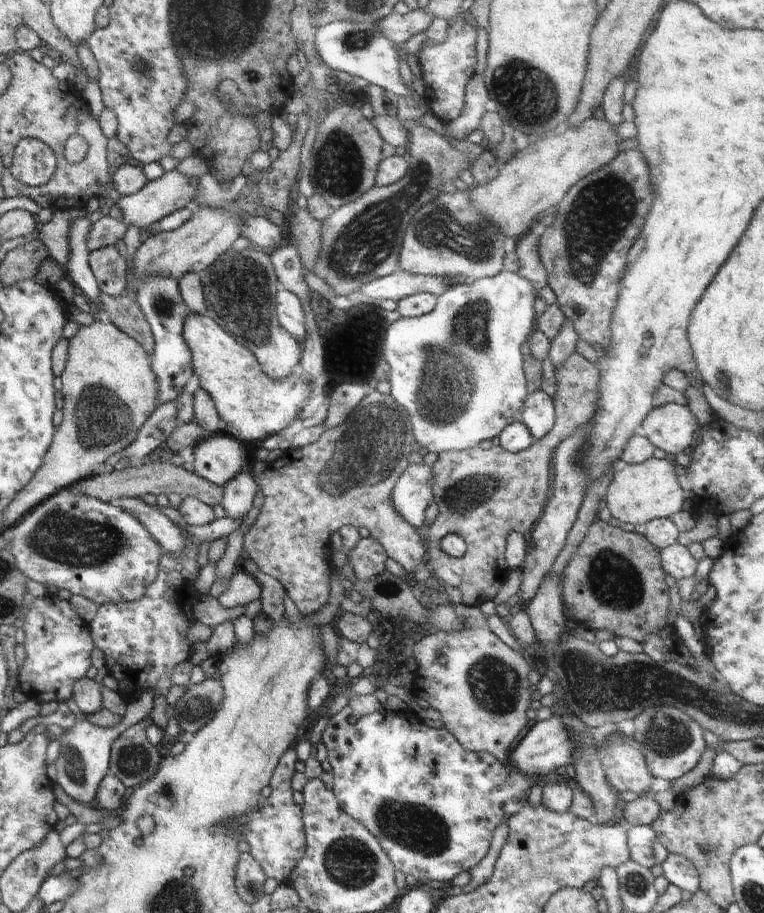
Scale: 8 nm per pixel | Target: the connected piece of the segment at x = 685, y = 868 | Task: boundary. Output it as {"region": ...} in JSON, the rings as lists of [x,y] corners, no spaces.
{"region":[[[669,853],[662,862],[662,868],[666,880],[672,886],[679,887],[680,891],[694,895],[700,889],[702,882],[699,879],[699,870],[686,856]]]}

